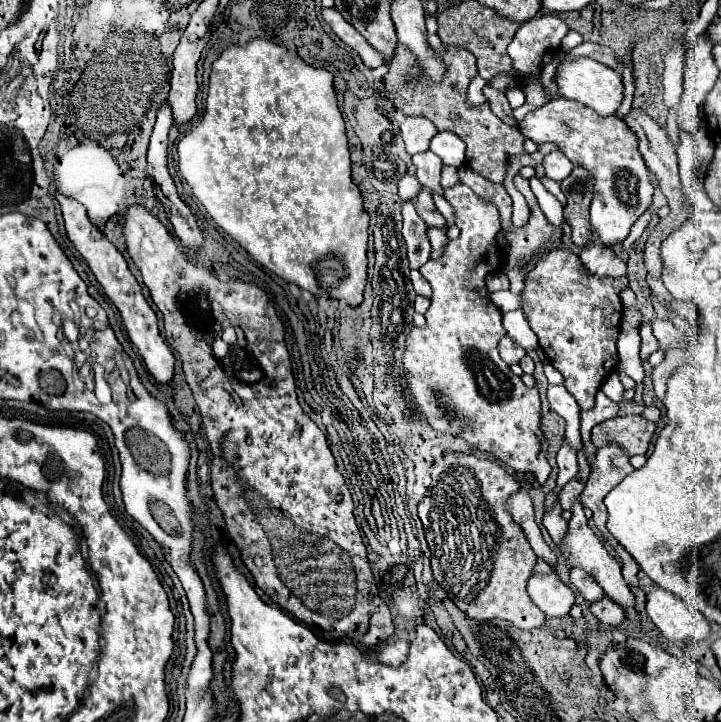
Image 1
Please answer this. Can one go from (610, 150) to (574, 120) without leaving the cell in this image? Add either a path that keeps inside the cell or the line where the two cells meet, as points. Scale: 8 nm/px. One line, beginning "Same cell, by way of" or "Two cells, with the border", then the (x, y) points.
Same cell, by way of (593, 139)

